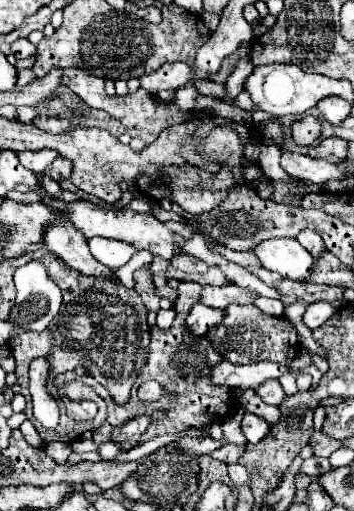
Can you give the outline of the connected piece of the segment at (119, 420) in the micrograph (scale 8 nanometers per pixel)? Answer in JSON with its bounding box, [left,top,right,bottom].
[61,282,235,444]

